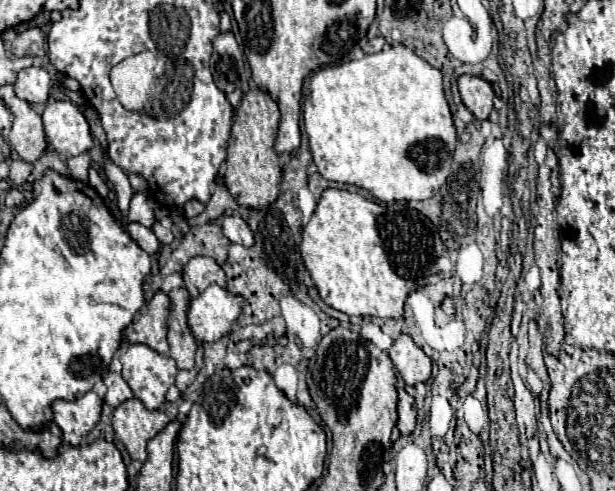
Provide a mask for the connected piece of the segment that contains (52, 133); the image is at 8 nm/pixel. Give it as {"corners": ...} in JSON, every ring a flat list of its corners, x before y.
{"corners":[[57,100,47,104,43,112,43,128,51,148,57,154,79,156,93,146,85,116,69,100]]}

